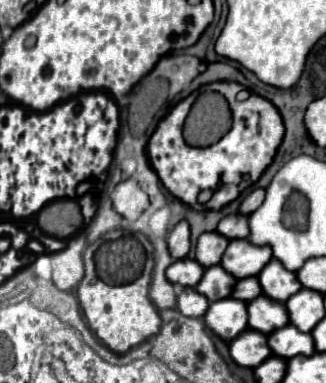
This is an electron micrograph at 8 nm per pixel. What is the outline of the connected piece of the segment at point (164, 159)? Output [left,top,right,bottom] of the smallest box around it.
[146,82,284,210]

